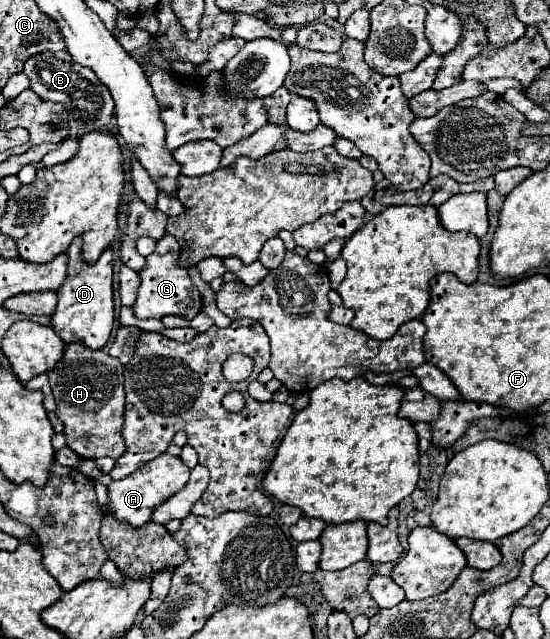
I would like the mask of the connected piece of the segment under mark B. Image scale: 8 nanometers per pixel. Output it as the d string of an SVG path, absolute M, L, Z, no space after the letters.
M44 51L40 55L32 55L26 65L24 73L30 79L32 91L44 99L44 101L54 101L62 103L68 111L70 119L70 137L80 137L92 131L106 131L110 127L110 121L114 117L114 101L110 97L108 87L104 87L98 77L94 75L92 69L86 69L78 63L72 61L68 51L52 53Z

